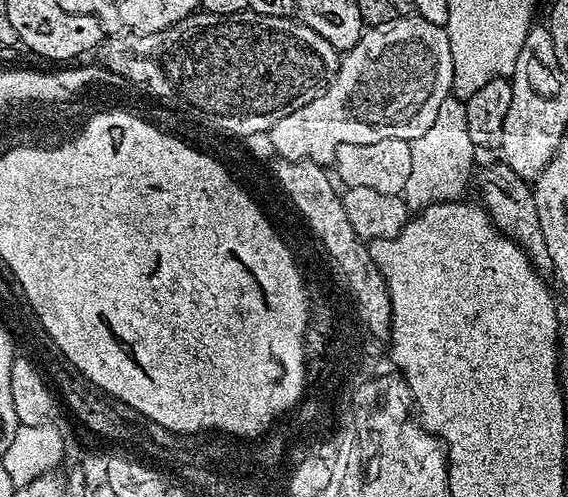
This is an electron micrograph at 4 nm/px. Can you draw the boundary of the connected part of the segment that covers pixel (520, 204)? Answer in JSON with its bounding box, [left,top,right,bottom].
[475,163,552,271]

